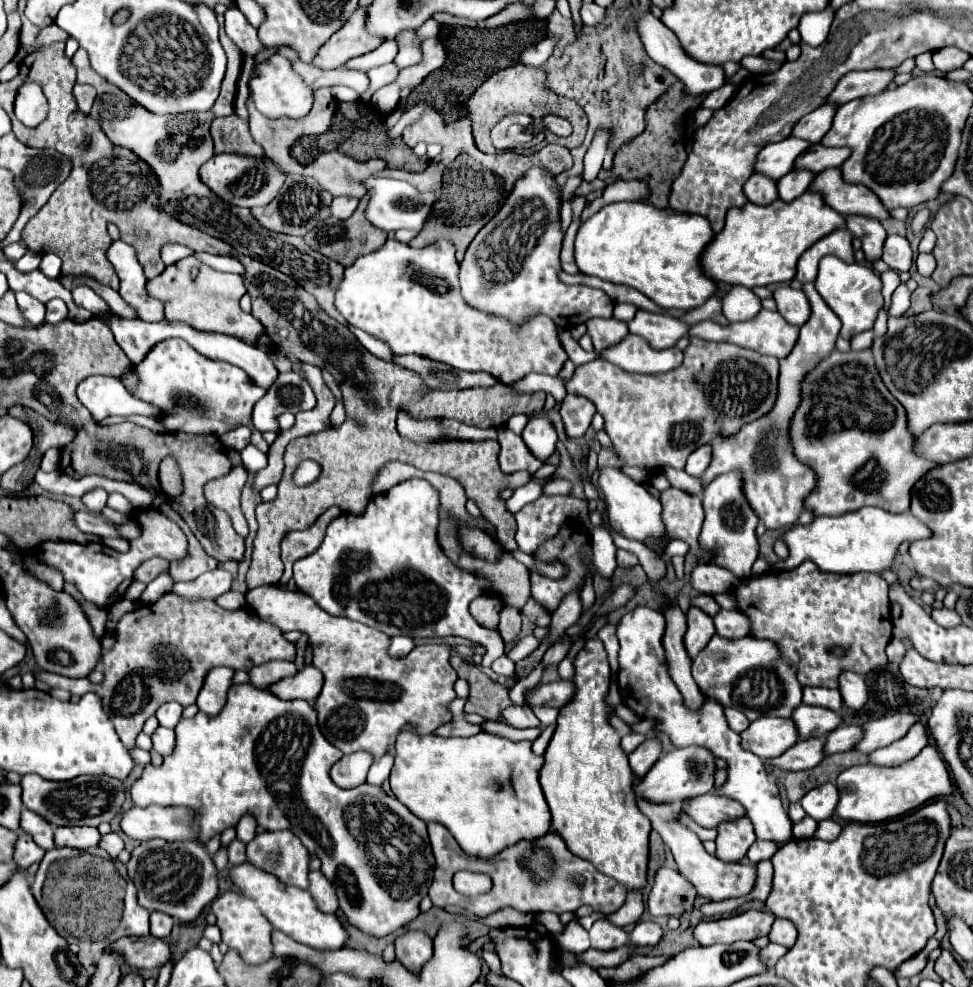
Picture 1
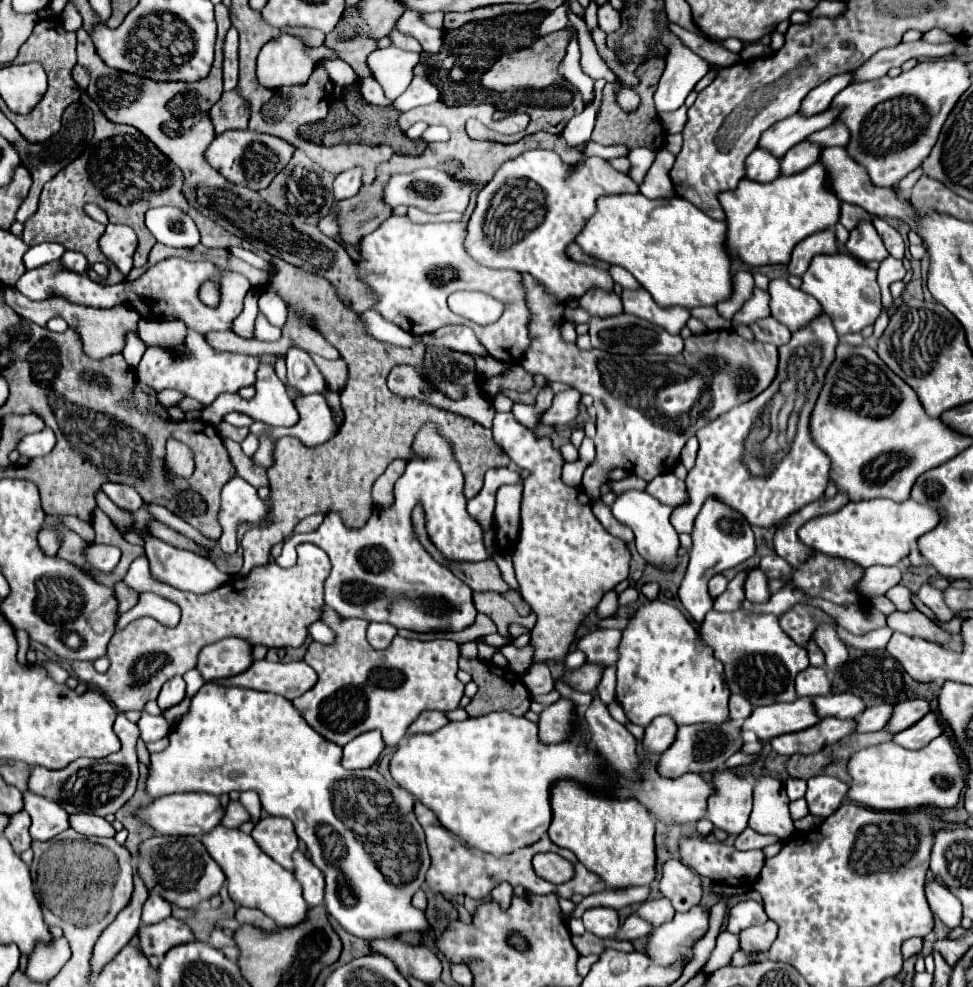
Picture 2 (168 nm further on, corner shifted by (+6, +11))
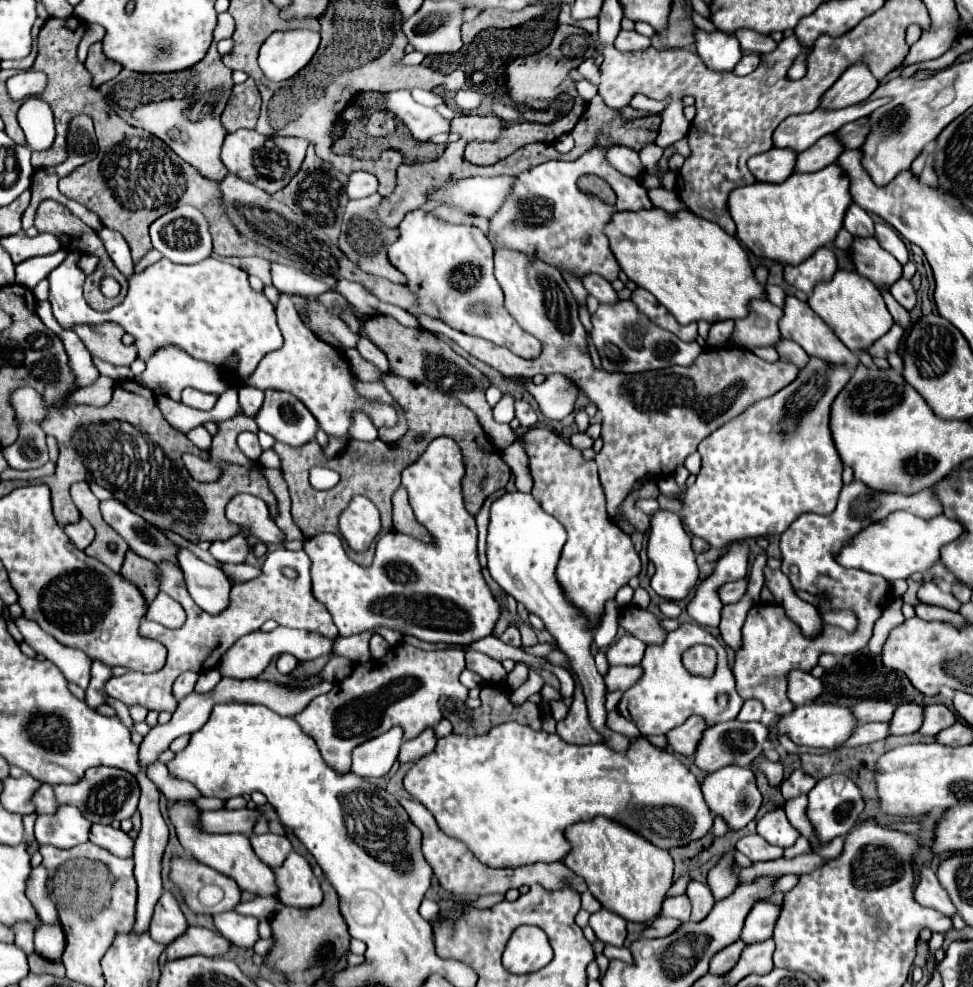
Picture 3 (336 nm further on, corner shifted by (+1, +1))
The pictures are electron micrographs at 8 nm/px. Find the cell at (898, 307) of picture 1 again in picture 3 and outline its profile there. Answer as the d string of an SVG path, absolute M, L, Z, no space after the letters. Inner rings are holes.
M900 277L900 279L890 287L890 293L894 295L894 299L896 299L904 309L908 309L908 311L914 309L914 305L916 305L916 291L914 291L914 287L912 287L912 283L910 283L908 279Z

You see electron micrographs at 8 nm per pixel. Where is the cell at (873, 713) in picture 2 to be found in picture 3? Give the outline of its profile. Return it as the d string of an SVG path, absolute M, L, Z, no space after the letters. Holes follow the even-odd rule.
M904 703L896 709L892 721L890 721L890 731L892 735L908 735L916 733L922 727L922 715L924 707L916 703Z

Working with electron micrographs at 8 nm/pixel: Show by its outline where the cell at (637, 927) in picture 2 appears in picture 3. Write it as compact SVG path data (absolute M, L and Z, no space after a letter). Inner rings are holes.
M658 917L658 919L654 919L654 923L644 931L644 935L646 937L666 937L666 935L670 935L674 929L678 929L682 925L682 921L678 921L678 919L666 919L666 917Z

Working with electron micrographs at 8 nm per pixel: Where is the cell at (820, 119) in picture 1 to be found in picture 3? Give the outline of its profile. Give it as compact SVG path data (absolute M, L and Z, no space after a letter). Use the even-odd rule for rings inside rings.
M858 61L844 71L844 75L826 91L822 97L820 107L822 109L840 109L846 105L854 105L858 101L866 101L874 89L878 87L878 81L870 73L868 65L864 61Z

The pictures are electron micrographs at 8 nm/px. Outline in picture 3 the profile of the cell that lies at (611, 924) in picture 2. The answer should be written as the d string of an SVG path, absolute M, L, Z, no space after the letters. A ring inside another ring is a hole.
M600 909L600 911L592 913L590 915L590 927L594 929L596 937L602 943L622 947L622 943L626 939L626 921L608 909Z

